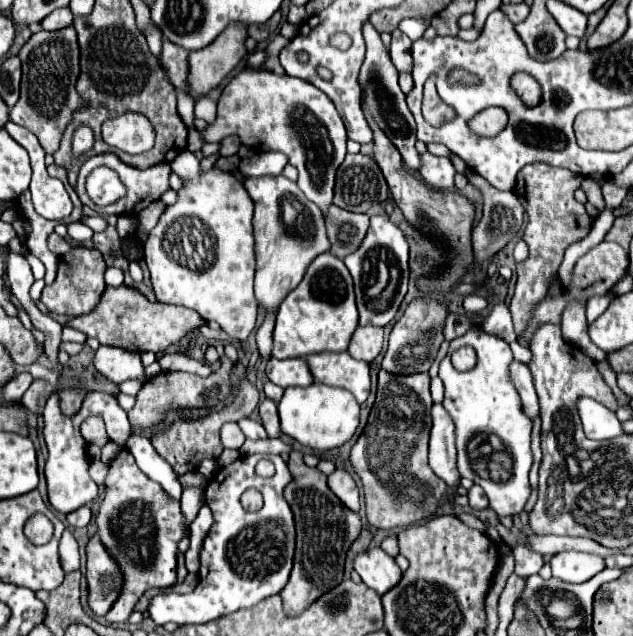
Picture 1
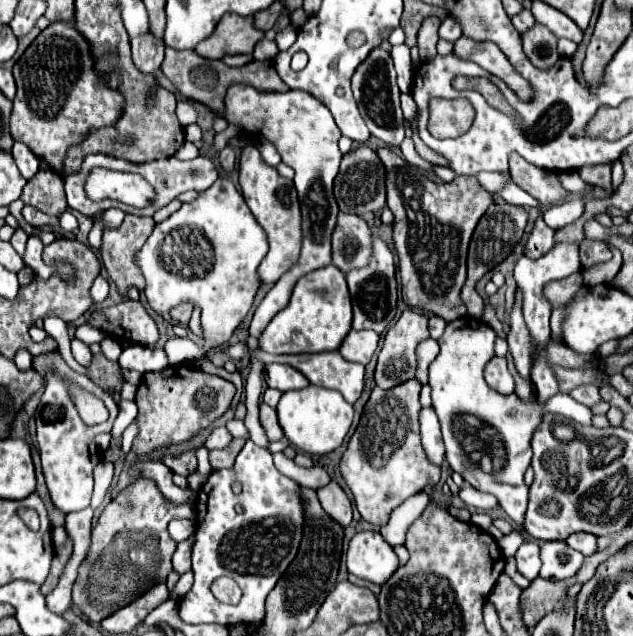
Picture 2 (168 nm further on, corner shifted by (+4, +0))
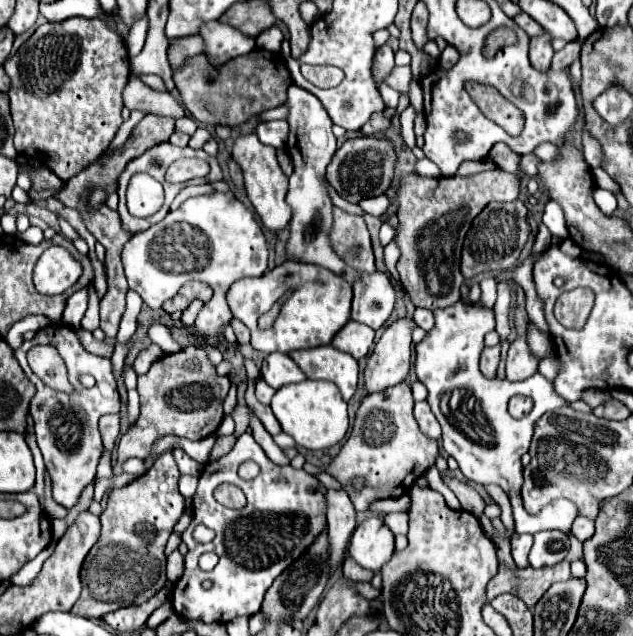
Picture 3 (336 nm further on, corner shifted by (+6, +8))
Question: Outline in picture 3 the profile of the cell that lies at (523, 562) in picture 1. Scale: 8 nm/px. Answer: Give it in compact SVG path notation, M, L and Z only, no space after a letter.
M513 535L511 537L511 555L517 567L529 567L529 549L533 545L533 535Z

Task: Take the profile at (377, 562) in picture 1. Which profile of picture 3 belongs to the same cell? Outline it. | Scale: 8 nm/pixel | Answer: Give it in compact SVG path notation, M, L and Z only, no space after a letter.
M379 517L363 519L349 541L349 557L353 557L355 563L361 565L363 569L375 573L391 559L393 551L393 533Z

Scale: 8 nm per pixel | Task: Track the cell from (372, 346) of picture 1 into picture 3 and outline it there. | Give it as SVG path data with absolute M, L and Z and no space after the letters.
M349 321L331 341L331 345L343 353L353 355L355 359L361 359L369 353L371 345L375 339L375 331L369 329L367 325Z

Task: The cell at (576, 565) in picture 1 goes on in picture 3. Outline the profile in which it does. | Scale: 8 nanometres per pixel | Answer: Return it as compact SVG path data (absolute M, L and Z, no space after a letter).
M539 531L533 535L535 543L529 553L529 563L535 569L555 565L565 559L569 537L563 531Z

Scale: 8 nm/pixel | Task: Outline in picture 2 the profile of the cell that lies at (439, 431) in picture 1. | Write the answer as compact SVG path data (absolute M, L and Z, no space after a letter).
M431 407L421 409L419 425L421 425L421 441L423 441L423 449L425 449L427 457L435 465L441 465L445 459L445 447L443 447L443 439L441 439L439 421L437 421L435 411Z

